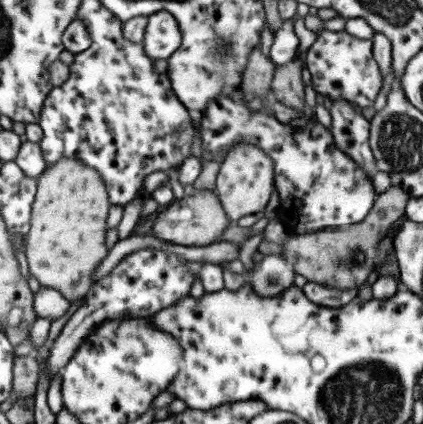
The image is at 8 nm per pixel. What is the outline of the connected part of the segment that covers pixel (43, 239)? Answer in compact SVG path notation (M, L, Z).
M60 159L38 177L37 185L25 251L30 273L43 286L57 289L68 302L82 300L96 283L93 275L97 267L109 254L106 223L112 203L104 179L86 163Z

